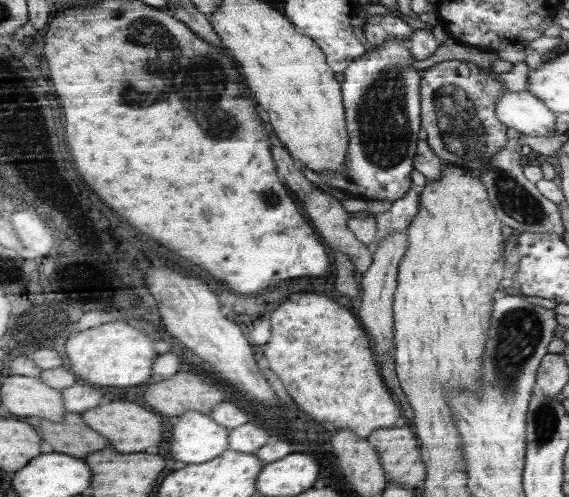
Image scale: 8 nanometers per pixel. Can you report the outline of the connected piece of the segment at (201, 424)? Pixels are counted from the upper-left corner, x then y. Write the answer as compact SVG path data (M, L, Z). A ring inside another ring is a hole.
M187 411L173 425L171 457L183 463L207 463L229 449L230 430L209 414Z

